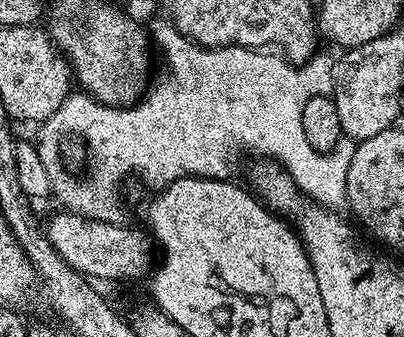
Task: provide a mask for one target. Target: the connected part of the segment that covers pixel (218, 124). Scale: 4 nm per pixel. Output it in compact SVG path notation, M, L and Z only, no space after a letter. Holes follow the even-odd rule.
M161 18L154 24L154 32L152 28L152 40L162 51L162 56L166 59L166 72L162 72L153 81L152 87L139 99L136 106L115 106L113 104L102 104L94 99L93 96L81 91L71 91L66 96L64 102L60 106L60 110L56 110L56 114L49 116L47 120L41 121L36 137L38 145L38 153L40 154L40 162L44 162L44 166L48 169L48 178L53 195L58 195L58 200L63 209L71 212L77 212L79 216L91 216L94 220L111 220L117 221L118 216L118 191L122 188L122 179L130 176L135 172L140 179L146 184L151 184L154 190L161 190L166 185L176 182L185 176L199 176L205 180L224 180L231 174L230 167L238 160L238 148L242 152L255 152L258 158L269 158L271 161L277 162L286 169L293 180L296 182L298 189L310 197L315 204L321 204L323 208L338 210L346 204L346 187L348 186L348 172L346 164L352 166L350 156L342 156L342 152L317 152L312 150L312 146L308 143L308 137L304 135L304 122L302 115L304 114L304 104L314 96L330 96L334 91L334 81L336 79L336 60L330 56L322 56L323 54L315 54L306 61L305 64L299 66L286 59L281 54L275 54L270 50L255 50L252 48L239 48L236 44L229 44L227 48L205 48L199 44L193 44L188 37L180 34L180 30L176 30L176 26L170 23L169 19ZM65 136L79 136L80 139L86 140L86 144L90 147L90 180L81 180L78 176L66 172L66 168L62 165L62 139Z

